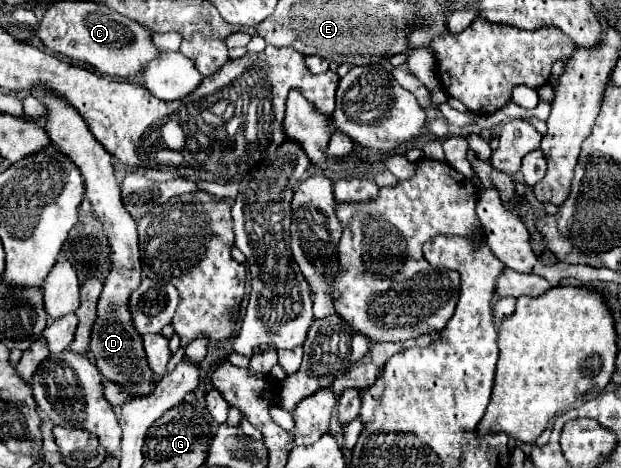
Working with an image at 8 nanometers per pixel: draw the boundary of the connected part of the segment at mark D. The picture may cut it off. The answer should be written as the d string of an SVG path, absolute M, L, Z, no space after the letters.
M44 88L32 90L32 96L42 100L48 106L46 112L46 134L78 168L82 168L82 174L86 176L86 198L90 200L96 216L102 222L104 234L108 238L110 246L110 274L104 280L104 290L98 300L98 318L92 326L90 334L90 356L94 358L100 374L104 380L118 384L122 390L130 392L132 396L146 396L154 390L156 380L152 374L152 368L148 366L144 342L142 336L136 332L132 314L130 314L130 294L140 286L142 280L142 262L140 262L140 250L138 250L138 232L134 218L126 212L122 206L120 186L114 176L112 156L102 148L102 144L92 136L86 122L66 104L66 100L46 92Z

